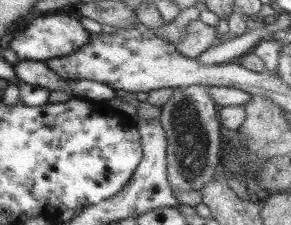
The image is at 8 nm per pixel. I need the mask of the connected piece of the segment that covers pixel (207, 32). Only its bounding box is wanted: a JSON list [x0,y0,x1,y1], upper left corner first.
[174,19,217,58]

